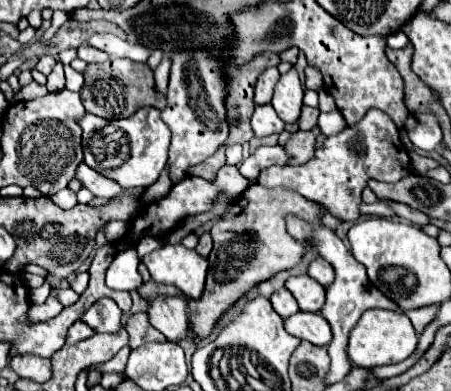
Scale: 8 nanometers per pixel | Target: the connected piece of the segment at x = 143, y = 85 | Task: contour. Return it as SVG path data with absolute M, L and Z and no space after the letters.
M111 57L105 63L89 65L85 69L85 85L81 89L83 105L87 113L93 113L103 119L121 119L131 117L139 107L157 107L165 109L165 95L155 89L155 75L147 63L135 63L129 59Z

